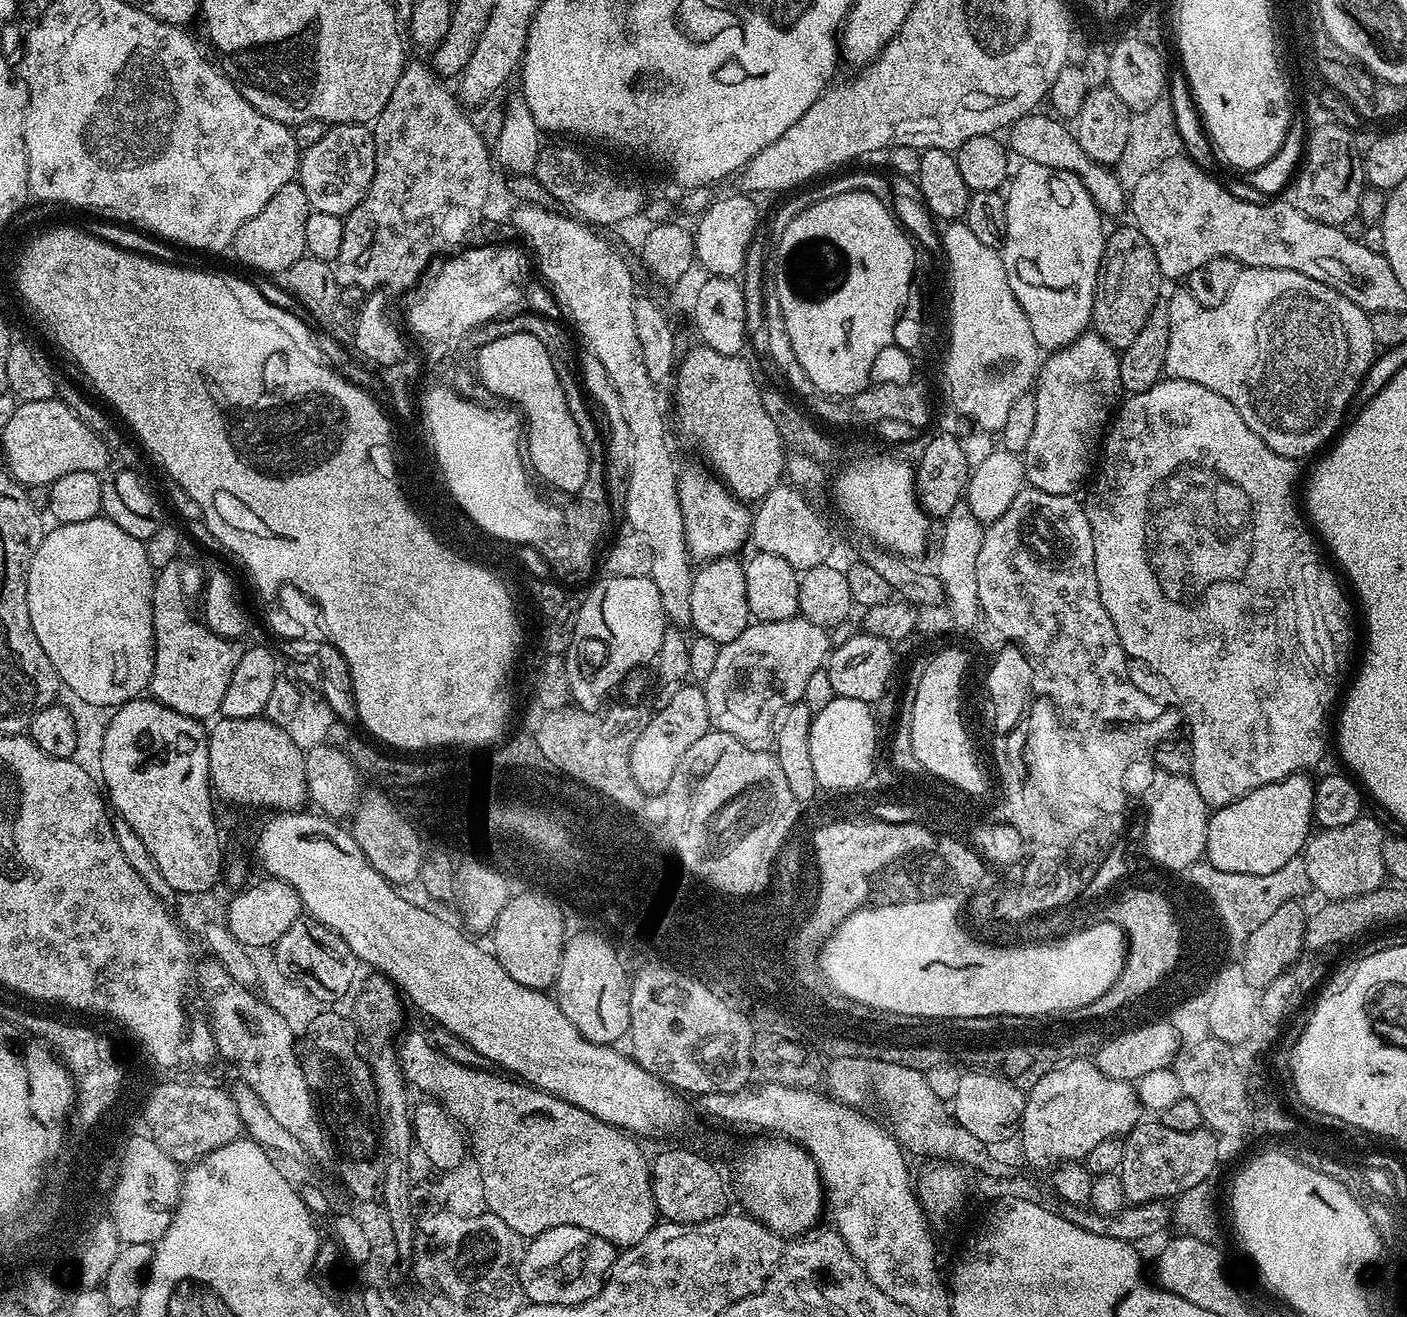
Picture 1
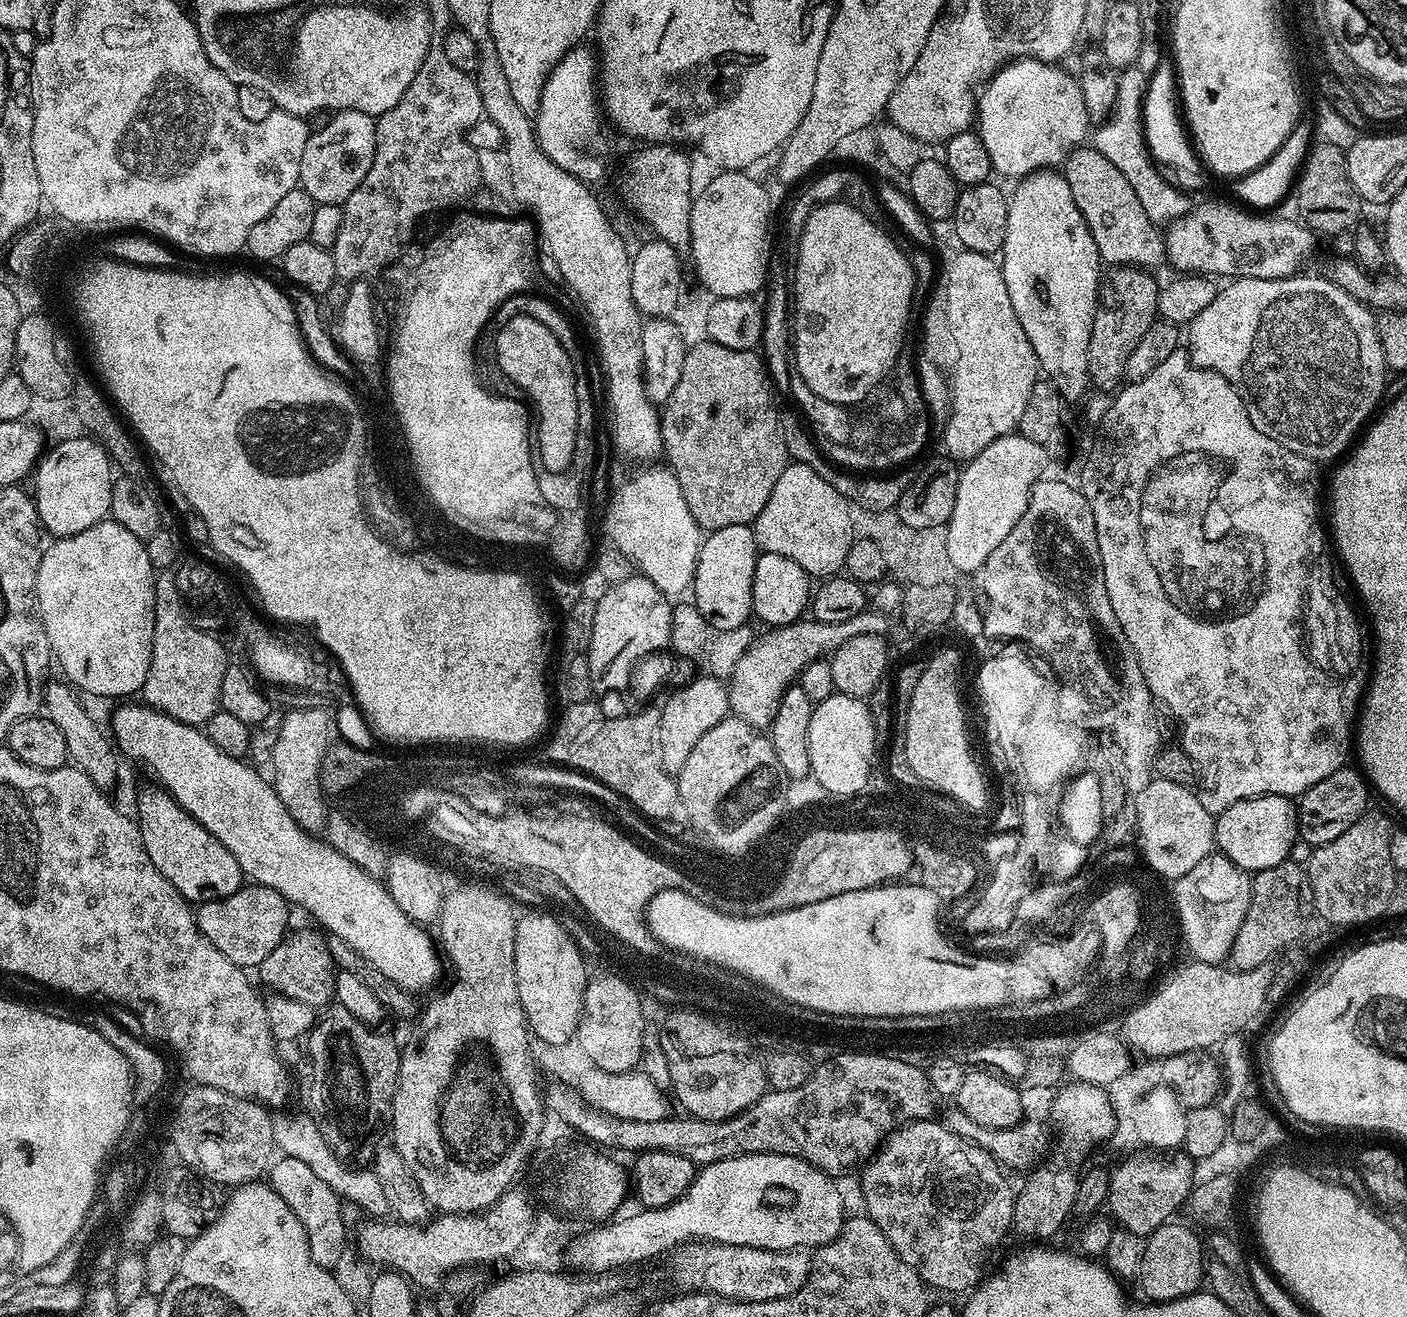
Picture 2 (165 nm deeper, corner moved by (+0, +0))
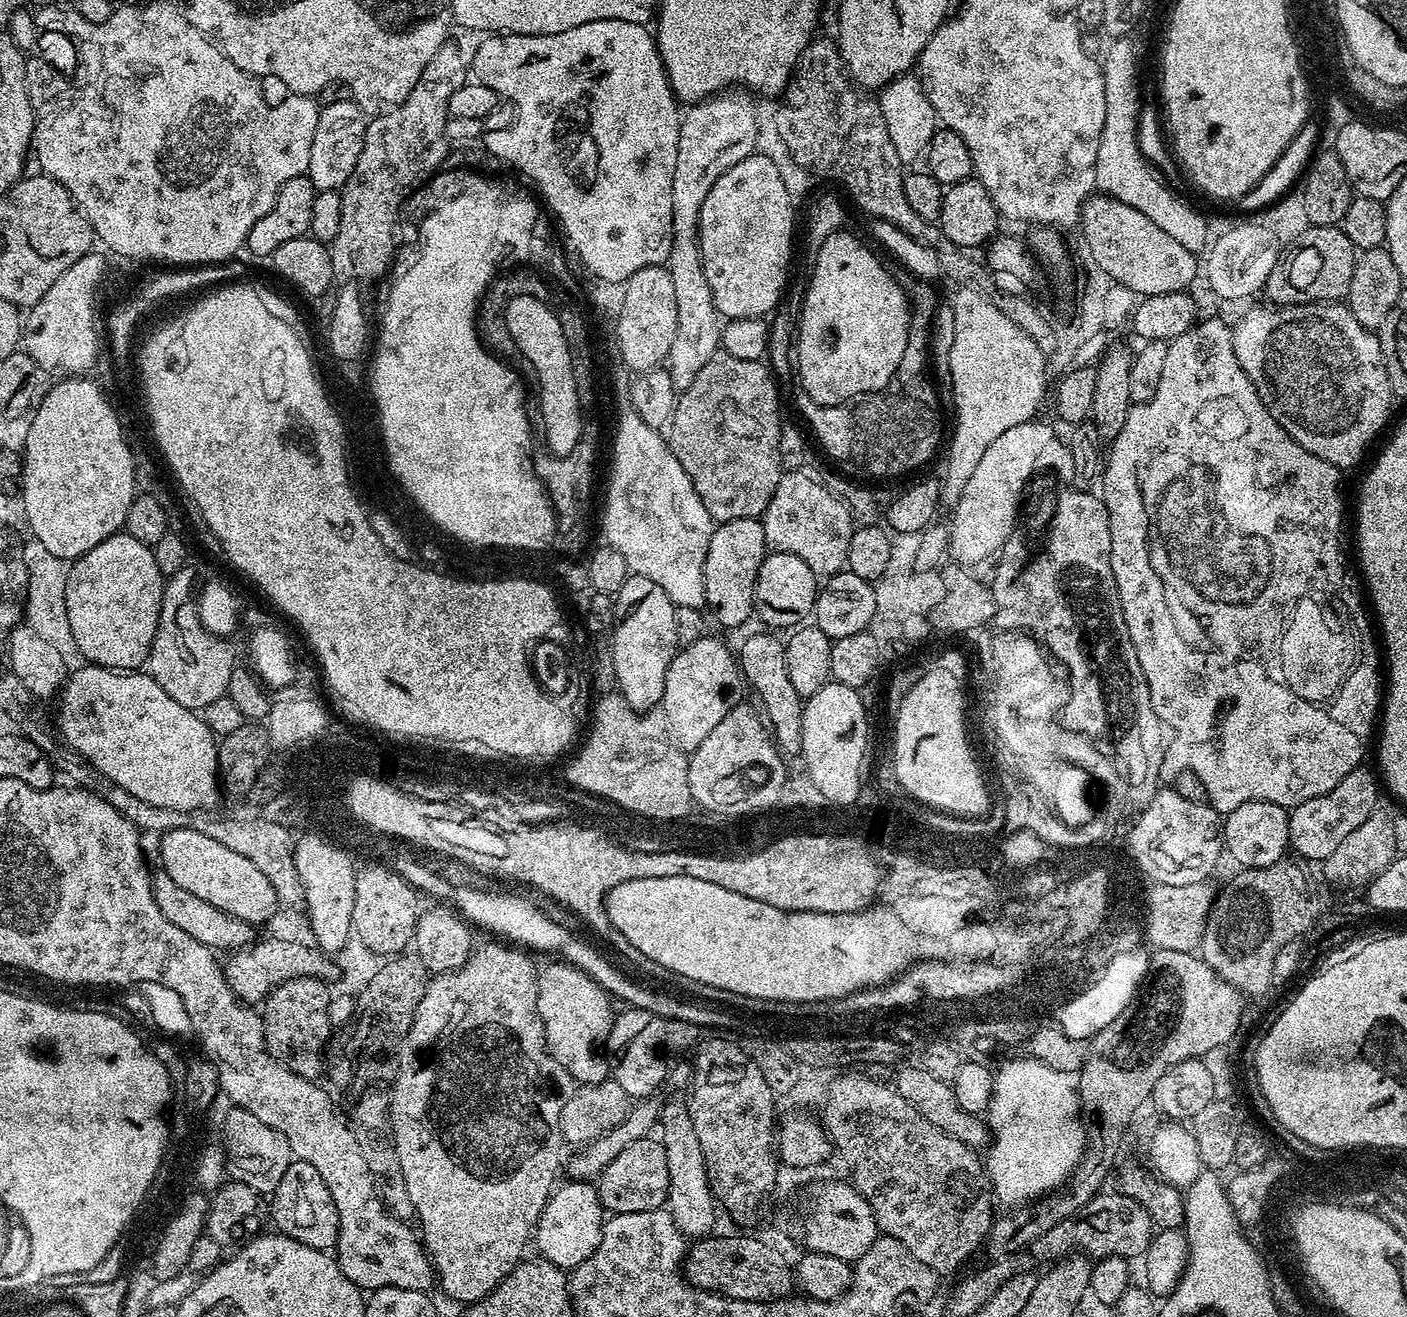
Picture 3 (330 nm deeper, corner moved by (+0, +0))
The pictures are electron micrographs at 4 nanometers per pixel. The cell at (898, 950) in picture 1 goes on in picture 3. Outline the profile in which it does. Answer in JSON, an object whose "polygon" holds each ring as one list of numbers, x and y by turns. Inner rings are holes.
{"polygon":[[666,874,662,878,638,878,614,886,606,897,609,921,648,959,661,964,665,973,677,972,709,989,715,984,755,996,784,997,791,1001,812,997,850,995,885,985,917,963,912,932,883,914,853,916,848,912,787,912,722,890,714,882]]}

